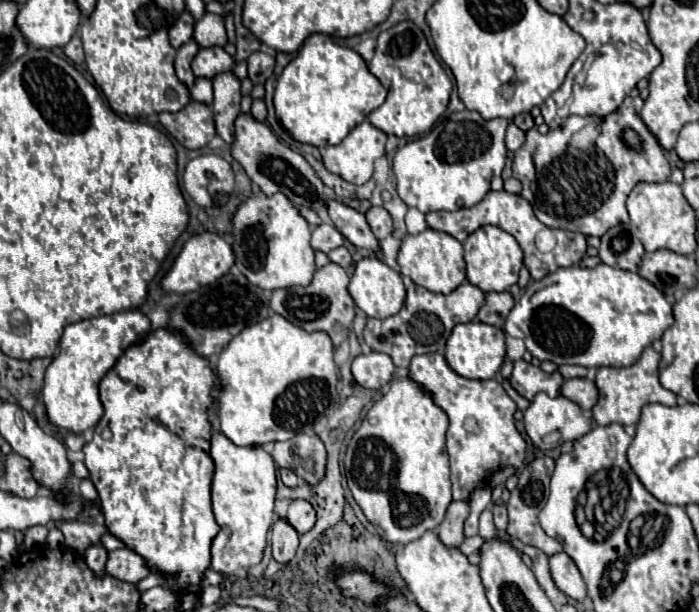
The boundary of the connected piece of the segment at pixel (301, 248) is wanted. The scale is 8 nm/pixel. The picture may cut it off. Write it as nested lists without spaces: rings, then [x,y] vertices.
[[[258,192],[246,198],[232,216],[232,238],[232,250],[236,256],[234,264],[254,286],[260,286],[262,290],[276,290],[288,286],[308,286],[312,282],[316,266],[314,250],[310,246],[310,226],[298,208],[288,198],[284,198],[284,194],[266,196],[264,192]]]

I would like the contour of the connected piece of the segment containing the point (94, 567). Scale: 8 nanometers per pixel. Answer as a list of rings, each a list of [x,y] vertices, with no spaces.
[[[94,544],[90,546],[86,552],[84,552],[84,560],[88,564],[88,568],[94,572],[94,574],[104,574],[104,564],[106,564],[106,556],[108,556],[108,550]]]

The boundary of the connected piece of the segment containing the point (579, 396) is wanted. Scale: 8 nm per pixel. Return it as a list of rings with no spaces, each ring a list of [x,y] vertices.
[[[572,378],[572,380],[564,380],[560,394],[566,396],[568,400],[576,402],[582,410],[590,410],[596,400],[598,400],[598,390],[594,386],[592,380],[586,378]]]

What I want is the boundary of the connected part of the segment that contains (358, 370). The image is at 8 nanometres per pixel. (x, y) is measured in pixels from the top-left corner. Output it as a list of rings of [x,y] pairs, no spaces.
[[[382,352],[360,354],[352,362],[352,374],[360,386],[380,390],[392,380],[394,364],[392,364],[392,358]]]

